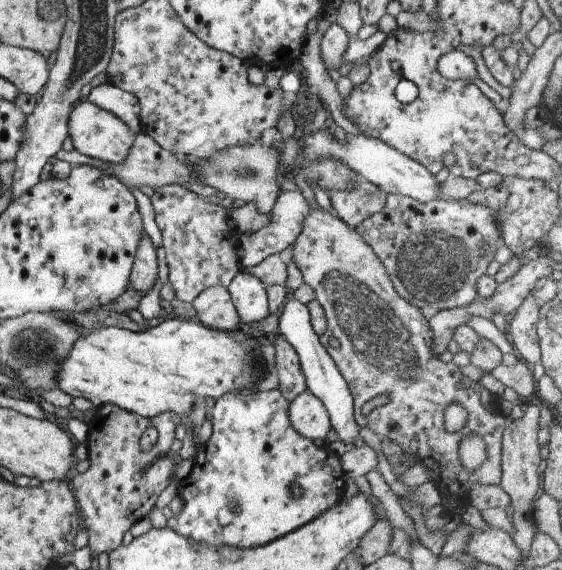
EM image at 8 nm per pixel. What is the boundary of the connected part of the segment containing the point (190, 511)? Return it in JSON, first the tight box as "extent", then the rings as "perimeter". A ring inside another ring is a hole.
{"extent":[165,389,346,550],"perimeter":[[[277,389],[251,393],[230,390],[217,399],[211,410],[211,435],[193,456],[187,476],[177,484],[182,509],[178,515],[167,519],[165,526],[194,542],[214,547],[232,545],[244,550],[274,541],[336,505],[343,495],[346,479],[340,460],[325,446],[316,447],[312,440],[292,429],[288,404]],[[291,484],[301,488],[300,496],[294,496]]]}

